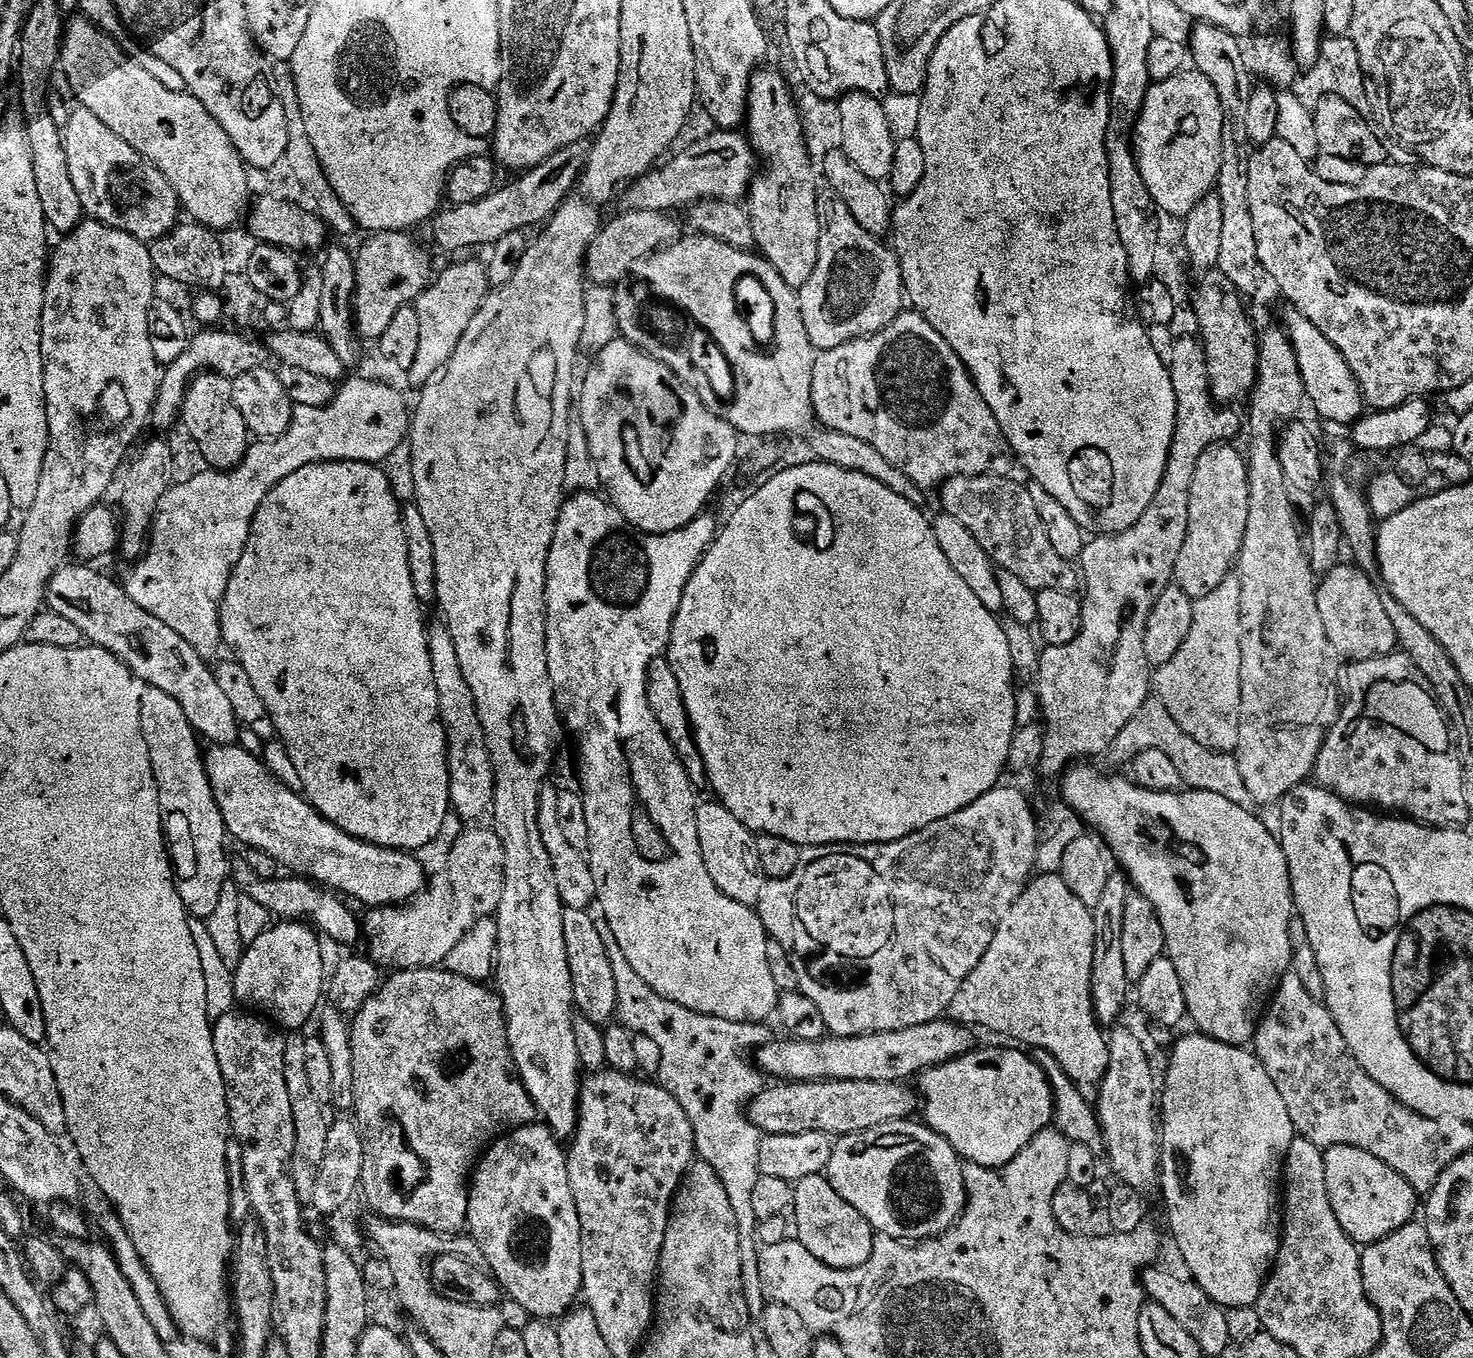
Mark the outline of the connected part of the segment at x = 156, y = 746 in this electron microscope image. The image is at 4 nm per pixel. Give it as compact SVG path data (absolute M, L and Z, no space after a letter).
M145 687L140 693L140 729L148 743L148 757L152 760L152 772L160 789L160 802L165 809L181 812L192 826L216 826L221 823L220 805L212 797L208 776L204 773L204 760L196 745L198 733L192 727L179 702L171 691L163 687Z

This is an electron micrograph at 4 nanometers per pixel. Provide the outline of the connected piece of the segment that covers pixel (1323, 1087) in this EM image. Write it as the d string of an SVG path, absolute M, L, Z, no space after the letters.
M1283 980L1279 981L1280 989L1277 990L1268 1013L1261 1020L1259 1017L1255 1025L1254 1055L1260 1061L1265 1077L1276 1087L1275 1095L1286 1113L1289 1125L1293 1129L1297 1128L1310 1143L1317 1144L1317 1149L1332 1148L1335 1144L1354 1146L1358 1150L1366 1150L1366 1154L1374 1154L1374 1158L1390 1166L1413 1185L1427 1185L1434 1174L1439 1173L1442 1166L1447 1165L1454 1156L1451 1146L1444 1144L1444 1136L1440 1133L1441 1125L1427 1120L1425 1116L1419 1116L1417 1112L1411 1112L1399 1100L1393 1100L1390 1093L1379 1084L1374 1084L1367 1078L1352 1080L1358 1076L1358 1072L1351 1055L1345 1051L1342 1034L1335 1030L1316 1032L1316 1012L1312 1009L1312 996L1308 993L1307 986Z

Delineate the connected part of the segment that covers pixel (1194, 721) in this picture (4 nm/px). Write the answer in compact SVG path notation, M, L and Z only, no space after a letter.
M1209 597L1195 599L1192 605L1191 612L1191 626L1190 630L1187 632L1187 636L1184 639L1182 646L1177 649L1174 656L1170 658L1166 663L1157 665L1151 673L1151 687L1153 688L1155 697L1157 697L1161 702L1162 706L1166 708L1168 714L1170 714L1170 718L1180 726L1185 735L1192 738L1192 740L1196 740L1198 744L1202 744L1202 746L1206 746L1212 751L1219 752L1227 752L1233 753L1237 746L1237 740L1240 737L1239 730L1239 712L1241 706L1241 664L1242 664L1242 654L1241 654L1241 642L1240 635L1237 629L1233 628L1233 619L1232 622L1228 618L1224 618L1221 612L1216 608L1210 608L1211 599Z

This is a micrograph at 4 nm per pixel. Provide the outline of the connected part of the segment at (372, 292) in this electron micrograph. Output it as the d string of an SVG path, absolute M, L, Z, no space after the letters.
M405 231L380 232L369 235L368 240L354 254L355 286L353 289L352 311L356 334L363 340L376 342L386 332L396 312L404 306L415 303L432 280L430 262L426 255L420 252L410 252L414 248Z

